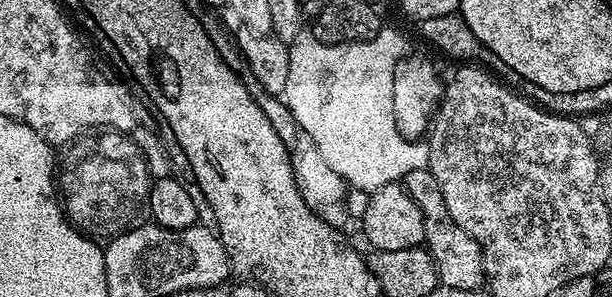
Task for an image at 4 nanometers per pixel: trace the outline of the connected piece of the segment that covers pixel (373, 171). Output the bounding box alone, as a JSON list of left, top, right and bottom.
[281,25,429,193]

